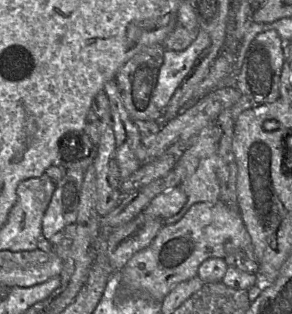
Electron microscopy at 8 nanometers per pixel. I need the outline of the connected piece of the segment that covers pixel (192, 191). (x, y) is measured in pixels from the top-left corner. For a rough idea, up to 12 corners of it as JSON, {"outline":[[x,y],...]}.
{"outline":[[215,123],[177,159],[187,202],[164,225],[197,203],[219,200]]}

